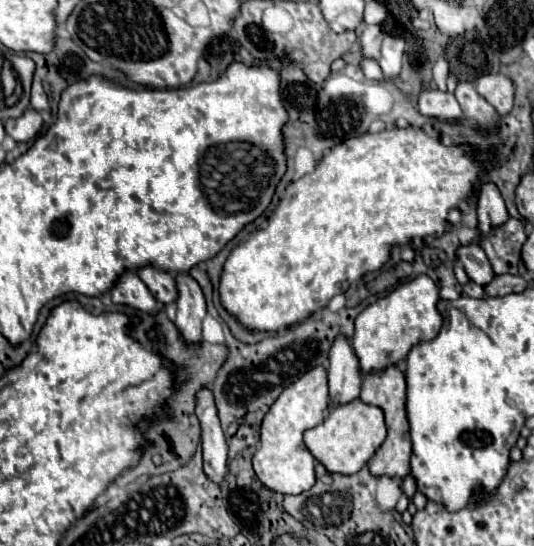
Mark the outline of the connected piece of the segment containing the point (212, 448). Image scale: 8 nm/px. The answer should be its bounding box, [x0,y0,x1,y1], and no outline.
[197,389,227,483]

